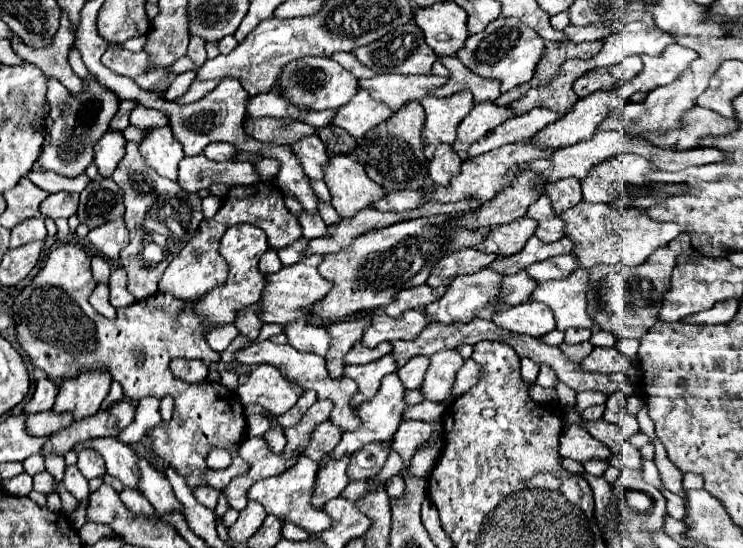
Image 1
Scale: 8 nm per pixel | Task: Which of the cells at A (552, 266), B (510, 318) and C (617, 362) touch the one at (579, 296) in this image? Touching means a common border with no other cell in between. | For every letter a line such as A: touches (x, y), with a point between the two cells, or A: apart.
A: touches (559, 279)
B: touches (548, 307)
C: apart

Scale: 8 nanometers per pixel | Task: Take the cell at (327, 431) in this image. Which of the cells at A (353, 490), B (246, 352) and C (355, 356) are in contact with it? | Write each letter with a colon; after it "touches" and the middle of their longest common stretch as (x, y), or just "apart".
A: apart
B: touches (335, 425)
C: apart

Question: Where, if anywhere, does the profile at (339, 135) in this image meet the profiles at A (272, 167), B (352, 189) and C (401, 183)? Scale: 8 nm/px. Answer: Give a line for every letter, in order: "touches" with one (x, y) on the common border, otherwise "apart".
A: apart
B: touches (341, 154)
C: touches (355, 146)

